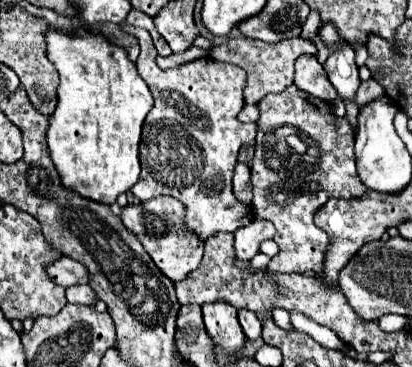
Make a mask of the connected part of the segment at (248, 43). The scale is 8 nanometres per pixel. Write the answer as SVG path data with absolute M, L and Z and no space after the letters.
M302 36L290 38L290 40L282 40L276 44L268 44L268 42L260 42L254 38L230 38L226 44L214 46L210 50L210 56L218 62L230 62L236 64L240 68L246 70L248 74L248 82L244 88L244 100L246 104L258 104L258 100L262 100L266 94L270 92L282 92L284 88L288 88L294 80L294 60L300 54L316 54L316 44L312 40L306 40Z

